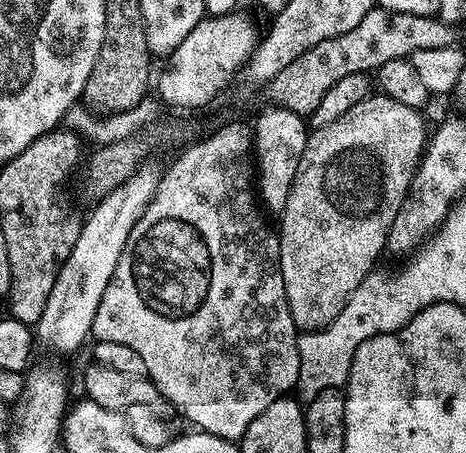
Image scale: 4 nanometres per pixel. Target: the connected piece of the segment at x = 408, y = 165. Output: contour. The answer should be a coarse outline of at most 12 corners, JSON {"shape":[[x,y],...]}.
{"shape":[[368,94],[308,135],[277,223],[296,329],[376,271],[427,147]]}

